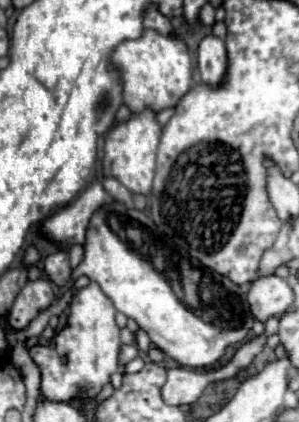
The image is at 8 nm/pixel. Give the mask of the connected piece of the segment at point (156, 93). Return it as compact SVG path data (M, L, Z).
M146 29L136 41L124 41L114 51L114 65L122 71L124 79L124 105L132 113L144 109L162 111L174 107L178 99L192 87L192 63L188 49L180 37L164 37L152 29Z

